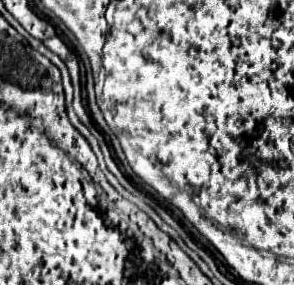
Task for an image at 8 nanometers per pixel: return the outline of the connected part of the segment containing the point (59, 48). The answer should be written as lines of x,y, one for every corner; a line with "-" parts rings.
54,36
54,38
46,38
46,40
42,40
42,44
48,48
48,50
52,50
54,54
58,54
62,60
66,60
66,58
70,58
70,50
68,50
68,46
58,38
58,36

